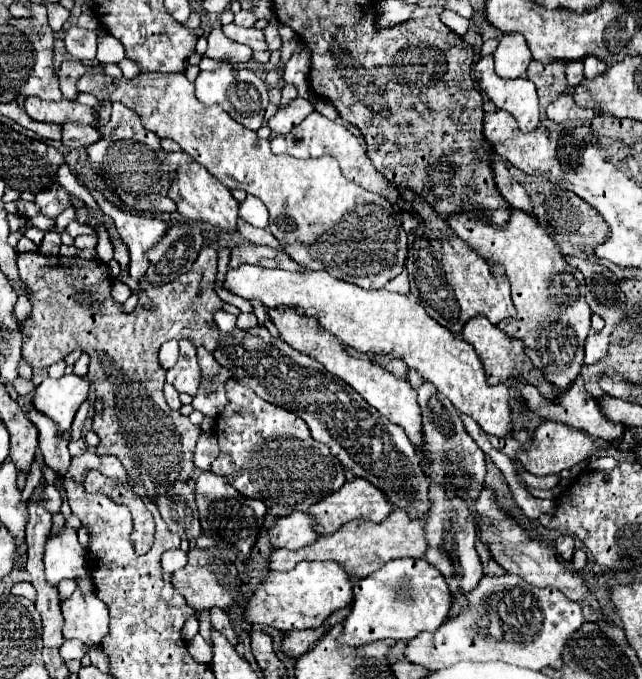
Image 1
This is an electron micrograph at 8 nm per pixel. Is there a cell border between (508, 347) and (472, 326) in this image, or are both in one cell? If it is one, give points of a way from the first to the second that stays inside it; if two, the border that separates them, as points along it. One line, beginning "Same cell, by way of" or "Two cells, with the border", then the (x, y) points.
Same cell, by way of (491, 333)

